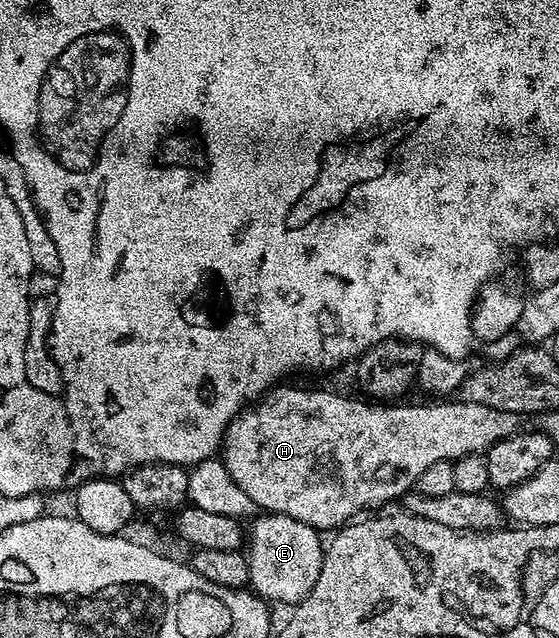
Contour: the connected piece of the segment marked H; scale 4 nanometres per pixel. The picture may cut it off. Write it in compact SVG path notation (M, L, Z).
M276 386L262 396L261 401L248 406L236 415L235 420L227 427L225 450L222 452L221 459L227 465L227 472L241 485L241 489L245 489L245 493L249 493L249 497L254 501L256 508L267 513L279 512L291 518L296 518L297 521L304 522L305 525L313 527L319 533L321 531L331 533L352 522L358 516L355 515L358 511L367 511L370 507L383 509L386 508L383 507L386 503L391 503L394 499L397 499L397 501L402 500L416 486L418 479L431 465L436 465L437 462L452 462L463 459L467 455L478 455L486 452L487 448L515 434L521 427L520 416L508 411L498 411L492 407L485 406L483 403L431 401L428 407L399 407L403 405L376 405L371 401L362 403L359 399L346 399L345 396L338 395L335 391L306 391L303 387L283 386Z

